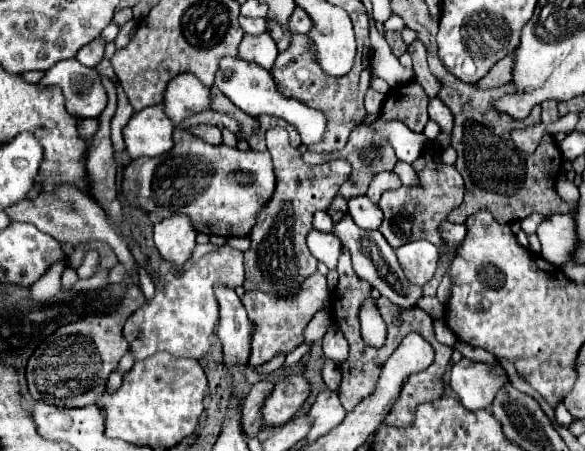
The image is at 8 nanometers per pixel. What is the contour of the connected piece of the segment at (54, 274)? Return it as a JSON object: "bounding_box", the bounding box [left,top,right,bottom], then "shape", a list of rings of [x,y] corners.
{"bounding_box":[30,260,66,302],"shape":[[[58,260],[58,262],[54,262],[48,270],[46,270],[46,274],[38,280],[38,282],[34,282],[32,284],[32,292],[30,292],[30,298],[32,300],[36,300],[36,302],[46,302],[46,300],[50,300],[58,290],[60,290],[60,276],[62,276],[62,272],[66,270],[66,260]]]}

